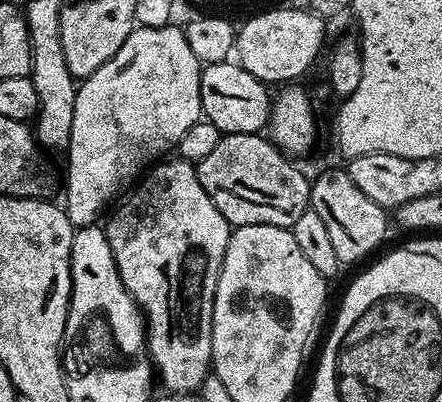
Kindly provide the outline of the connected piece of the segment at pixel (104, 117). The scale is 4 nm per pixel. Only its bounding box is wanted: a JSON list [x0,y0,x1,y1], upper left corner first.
[64,23,204,227]

